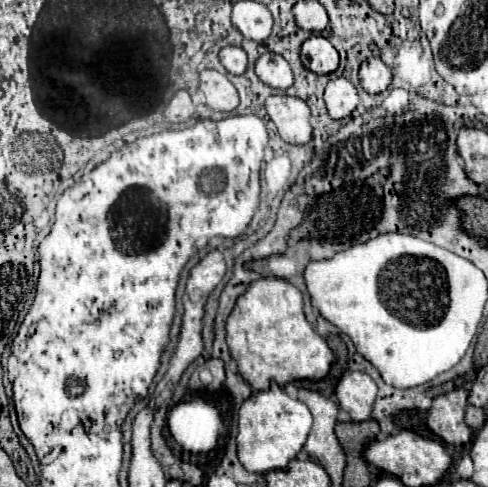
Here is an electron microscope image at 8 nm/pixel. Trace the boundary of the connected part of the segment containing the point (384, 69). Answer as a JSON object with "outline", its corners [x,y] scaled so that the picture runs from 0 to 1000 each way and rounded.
{"outline":[[[758,119],[738,136],[738,172],[754,193],[787,189],[803,168],[799,140],[779,119]]]}

